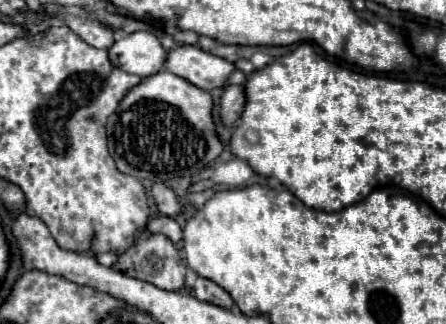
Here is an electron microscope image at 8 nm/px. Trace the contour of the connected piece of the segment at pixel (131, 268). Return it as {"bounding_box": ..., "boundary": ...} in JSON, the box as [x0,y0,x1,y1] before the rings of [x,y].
{"bounding_box":[114,235,186,291],"boundary":[[[164,235],[138,237],[136,243],[118,259],[114,269],[122,271],[130,277],[148,281],[164,291],[180,291],[184,287],[184,277],[186,277],[186,263],[180,259],[174,243],[170,243],[170,239],[166,239]]]}

